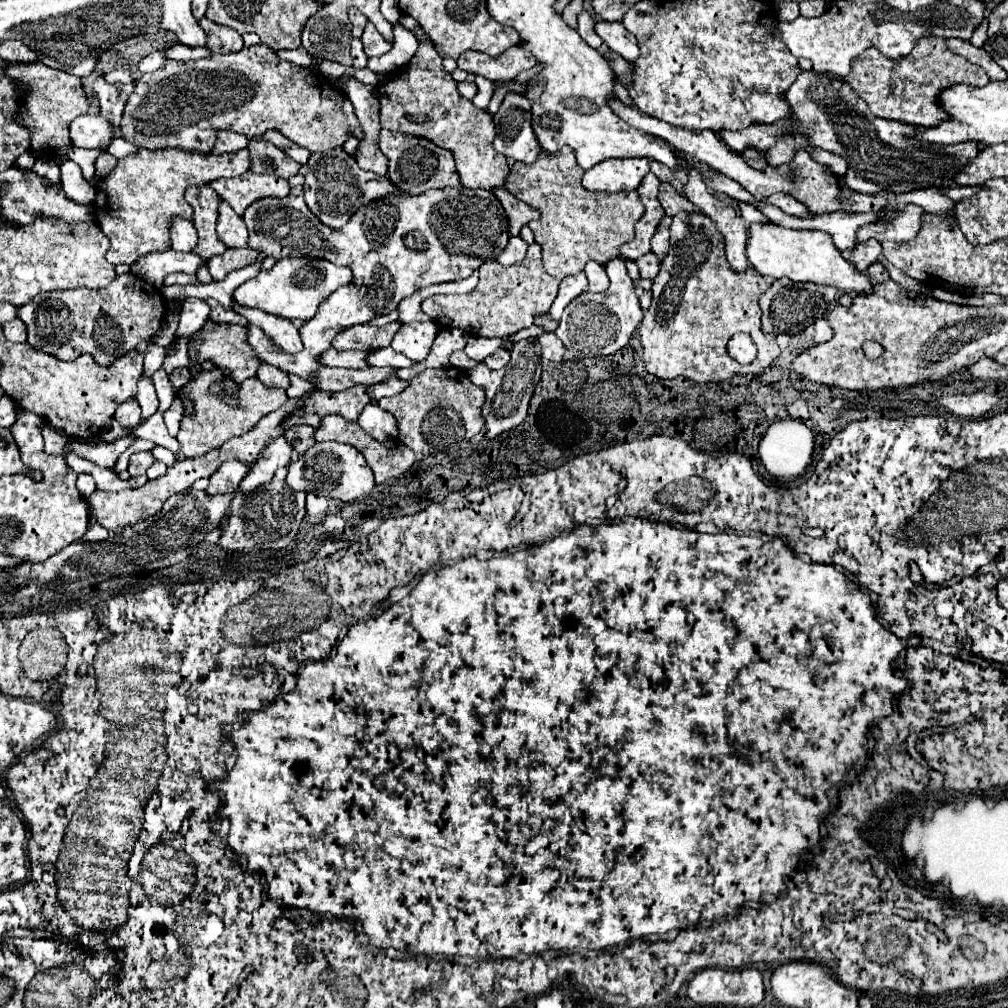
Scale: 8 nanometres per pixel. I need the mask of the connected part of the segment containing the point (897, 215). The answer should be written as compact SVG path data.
M907 204L901 208L883 208L875 214L879 216L877 222L857 230L857 244L869 238L877 238L879 242L909 242L919 234L925 210L917 204Z

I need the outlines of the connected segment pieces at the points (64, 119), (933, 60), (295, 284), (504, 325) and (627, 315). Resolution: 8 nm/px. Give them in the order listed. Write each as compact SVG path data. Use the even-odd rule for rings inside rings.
M31 62L31 64L5 64L5 74L21 84L21 106L17 112L17 122L31 132L31 146L29 150L33 154L53 158L59 148L71 148L71 138L69 138L69 124L81 114L87 114L91 108L89 96L83 88L83 82L77 80L77 76L67 74L63 70L53 70L41 62Z
M923 36L921 40L917 40L911 54L901 60L889 60L881 52L877 52L877 48L867 48L853 60L851 72L847 74L845 82L867 102L869 110L875 116L899 120L913 126L931 126L945 120L945 110L941 108L941 104L937 104L937 92L943 92L943 88L949 88L951 84L985 86L991 80L983 68L953 54L945 46L943 38Z
M281 258L269 270L261 270L255 278L241 284L233 298L243 306L253 306L269 314L277 314L289 320L311 320L317 308L333 294L339 286L349 286L353 274L349 266L335 266L333 262L319 258Z
M533 242L527 250L523 262L513 266L501 266L495 260L485 262L479 268L479 284L469 294L461 296L429 296L423 300L423 312L439 326L439 328L461 328L471 336L505 336L515 334L521 328L533 324L535 316L547 314L561 280L549 276L543 270L541 262L541 248Z
M622 257L613 258L605 267L611 284L605 292L593 294L593 292L583 292L575 300L569 302L571 308L571 318L563 318L559 322L559 328L555 330L557 338L565 344L565 348L575 356L575 358L587 358L587 356L607 356L613 354L615 350L621 350L633 336L635 328L641 322L643 310L639 306L639 298L635 296L635 286L633 280L627 274L625 259ZM627 304L635 308L627 308Z

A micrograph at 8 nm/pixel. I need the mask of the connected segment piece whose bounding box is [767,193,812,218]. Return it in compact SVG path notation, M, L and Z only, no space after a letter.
M777 193L771 195L767 202L773 204L778 208L781 208L783 212L797 216L797 217L809 217L812 213L803 205L801 202L797 201L794 197L789 194L783 195L783 193Z

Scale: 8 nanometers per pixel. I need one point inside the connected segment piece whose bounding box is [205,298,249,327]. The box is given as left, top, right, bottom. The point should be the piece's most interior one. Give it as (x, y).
(218, 314)

